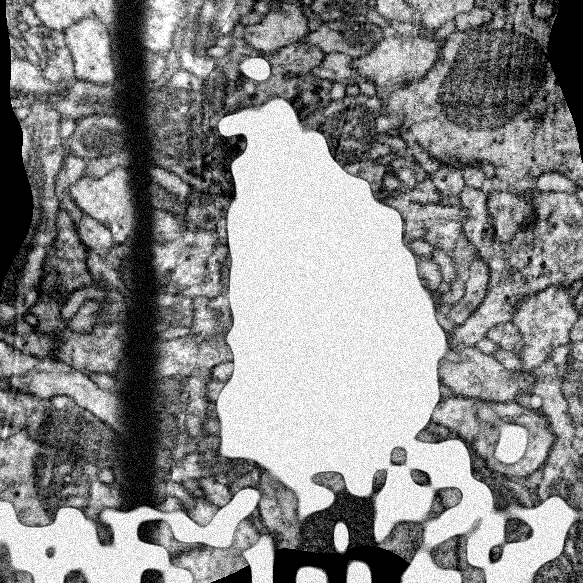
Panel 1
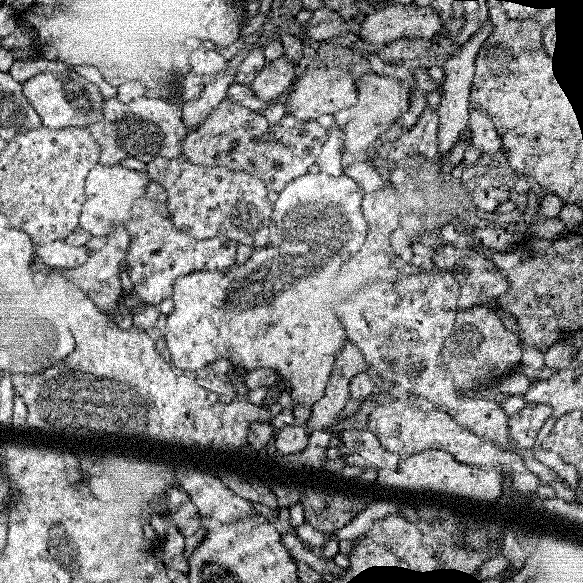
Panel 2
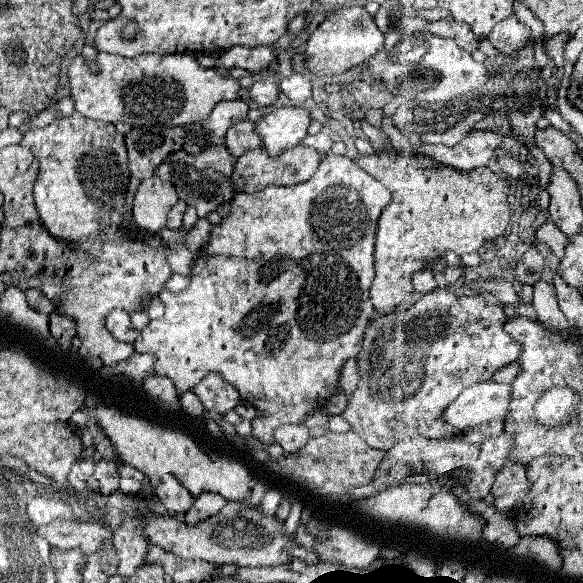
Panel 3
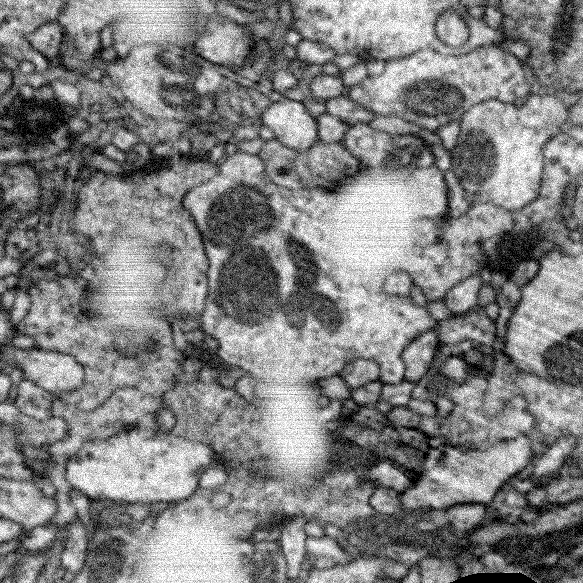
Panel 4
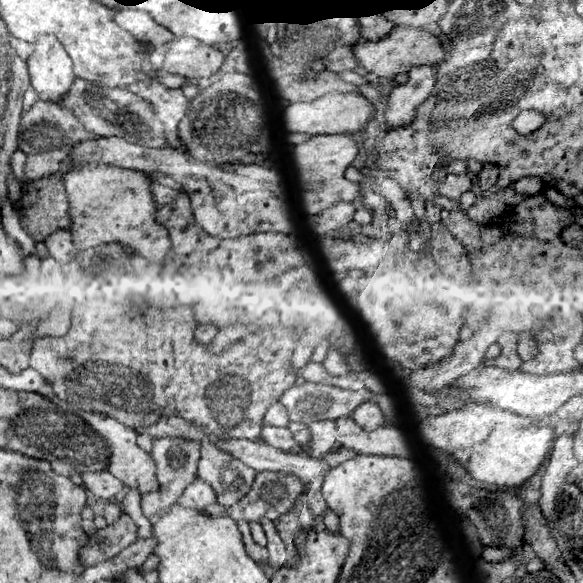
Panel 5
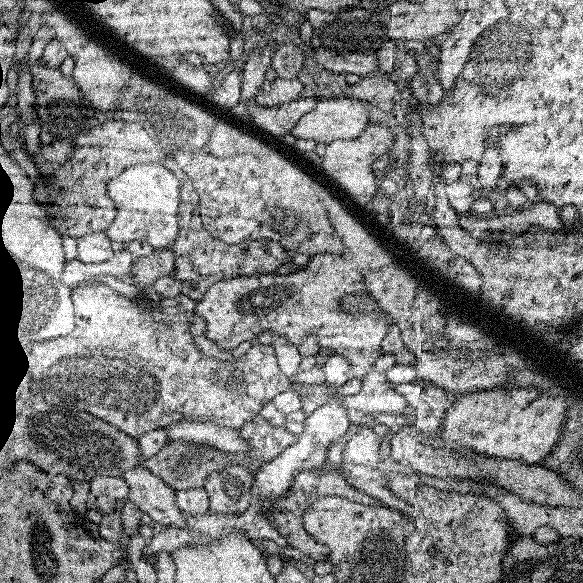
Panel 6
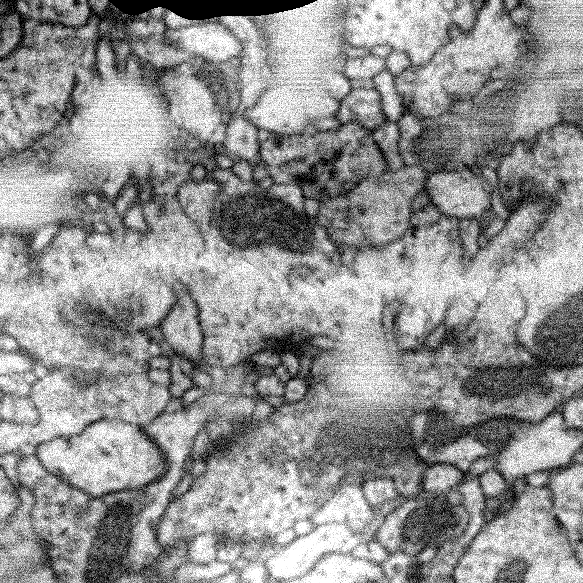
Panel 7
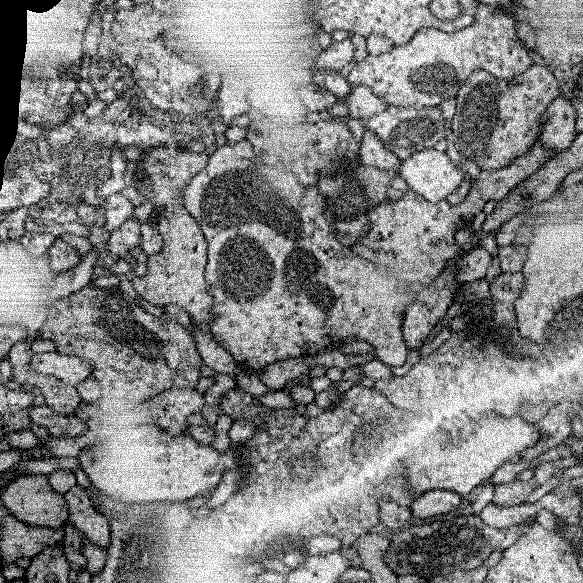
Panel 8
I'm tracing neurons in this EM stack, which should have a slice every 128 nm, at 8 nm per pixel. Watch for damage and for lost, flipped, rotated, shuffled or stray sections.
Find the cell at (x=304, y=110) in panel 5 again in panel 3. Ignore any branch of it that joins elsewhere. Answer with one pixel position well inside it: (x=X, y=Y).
(x=286, y=127)

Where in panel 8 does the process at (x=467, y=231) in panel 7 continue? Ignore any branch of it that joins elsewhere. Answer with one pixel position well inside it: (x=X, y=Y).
(x=458, y=196)

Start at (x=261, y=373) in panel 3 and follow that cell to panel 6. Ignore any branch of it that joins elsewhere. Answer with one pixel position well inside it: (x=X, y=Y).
(x=237, y=310)

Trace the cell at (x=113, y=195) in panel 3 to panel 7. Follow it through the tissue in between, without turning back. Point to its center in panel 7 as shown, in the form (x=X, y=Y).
(x=505, y=111)

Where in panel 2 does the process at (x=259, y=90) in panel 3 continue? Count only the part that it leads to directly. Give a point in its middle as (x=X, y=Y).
(x=202, y=61)

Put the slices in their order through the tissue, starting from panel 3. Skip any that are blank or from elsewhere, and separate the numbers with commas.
3, 4, 8, 7, 2, 6, 5, 1

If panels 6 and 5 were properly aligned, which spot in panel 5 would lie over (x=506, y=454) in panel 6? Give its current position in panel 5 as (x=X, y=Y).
(x=471, y=478)

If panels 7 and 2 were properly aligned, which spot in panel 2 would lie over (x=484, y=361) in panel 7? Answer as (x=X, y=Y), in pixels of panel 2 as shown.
(x=113, y=381)

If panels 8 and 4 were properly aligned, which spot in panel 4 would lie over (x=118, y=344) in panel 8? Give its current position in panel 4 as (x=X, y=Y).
(x=89, y=339)

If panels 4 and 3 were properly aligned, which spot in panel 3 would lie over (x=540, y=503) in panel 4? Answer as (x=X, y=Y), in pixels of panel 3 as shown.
(x=58, y=459)

